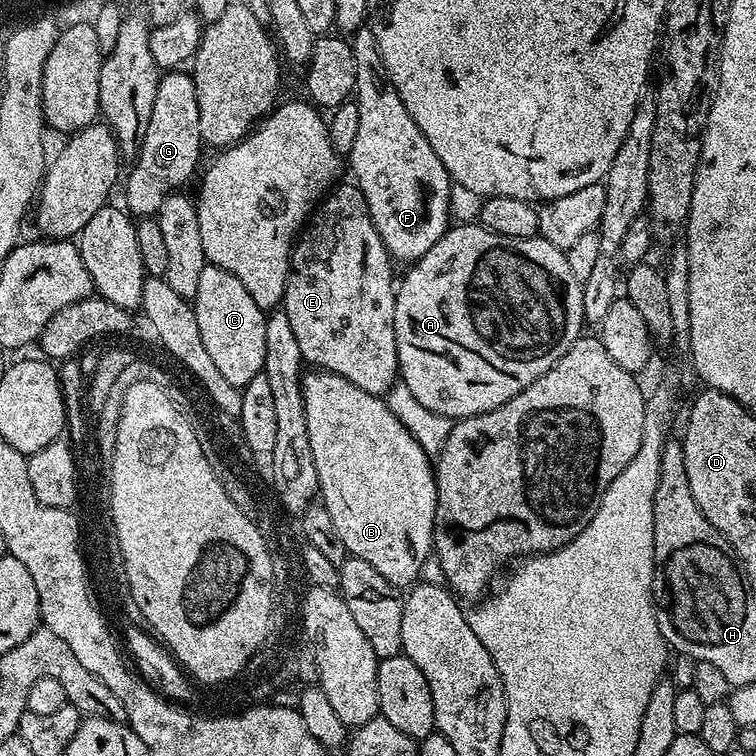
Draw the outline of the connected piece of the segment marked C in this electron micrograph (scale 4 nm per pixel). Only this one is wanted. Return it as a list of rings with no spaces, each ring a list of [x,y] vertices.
[[[205,264],[202,275],[198,277],[198,294],[194,307],[198,318],[198,331],[202,334],[202,346],[206,346],[206,354],[210,354],[214,366],[218,366],[222,378],[226,378],[230,386],[244,388],[250,378],[263,373],[266,358],[266,312],[258,306],[258,302],[254,302],[254,298],[250,298],[246,286],[242,286],[242,282],[234,278],[234,274],[213,264]]]

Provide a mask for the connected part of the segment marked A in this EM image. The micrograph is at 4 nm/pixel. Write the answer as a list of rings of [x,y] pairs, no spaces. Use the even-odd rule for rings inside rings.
[[[460,222],[449,227],[442,239],[434,242],[434,246],[426,250],[423,258],[415,261],[409,268],[412,269],[405,274],[404,281],[399,281],[394,306],[398,376],[406,386],[406,390],[410,390],[410,394],[414,394],[414,398],[418,398],[418,402],[422,402],[426,410],[447,416],[453,422],[464,420],[467,416],[486,414],[510,402],[514,394],[526,390],[530,382],[542,378],[542,374],[546,374],[546,370],[550,370],[550,366],[554,366],[554,362],[558,362],[558,358],[562,358],[562,354],[566,354],[566,350],[570,350],[572,343],[580,339],[585,331],[586,325],[582,310],[583,283],[578,278],[574,278],[565,249],[546,242],[538,234],[530,238],[506,238],[502,234],[494,234],[486,230],[478,222]]]

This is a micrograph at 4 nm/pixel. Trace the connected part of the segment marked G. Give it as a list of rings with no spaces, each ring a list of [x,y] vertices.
[[[168,70],[158,82],[158,94],[154,94],[154,111],[150,114],[150,122],[146,126],[144,141],[140,147],[140,155],[135,157],[132,169],[127,169],[124,184],[124,200],[127,211],[136,218],[152,218],[159,212],[162,202],[174,192],[179,192],[184,183],[201,167],[200,148],[202,141],[198,130],[198,94],[191,75],[184,70]]]

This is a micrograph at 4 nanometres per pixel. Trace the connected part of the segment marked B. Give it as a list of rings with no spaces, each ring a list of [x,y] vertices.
[[[323,370],[305,371],[304,382],[304,401],[306,402],[306,430],[310,434],[310,454],[314,458],[314,470],[318,470],[318,482],[320,490],[319,499],[322,501],[324,509],[330,514],[330,519],[334,521],[334,530],[338,530],[338,538],[342,538],[344,551],[348,556],[357,556],[362,558],[362,562],[370,562],[386,582],[396,585],[397,589],[404,590],[412,586],[421,579],[424,564],[433,555],[432,531],[436,525],[436,473],[434,471],[433,461],[427,452],[418,446],[418,442],[398,422],[398,418],[388,409],[387,403],[381,397],[374,394],[366,394],[366,390],[358,390],[354,382],[342,378],[333,372]]]

